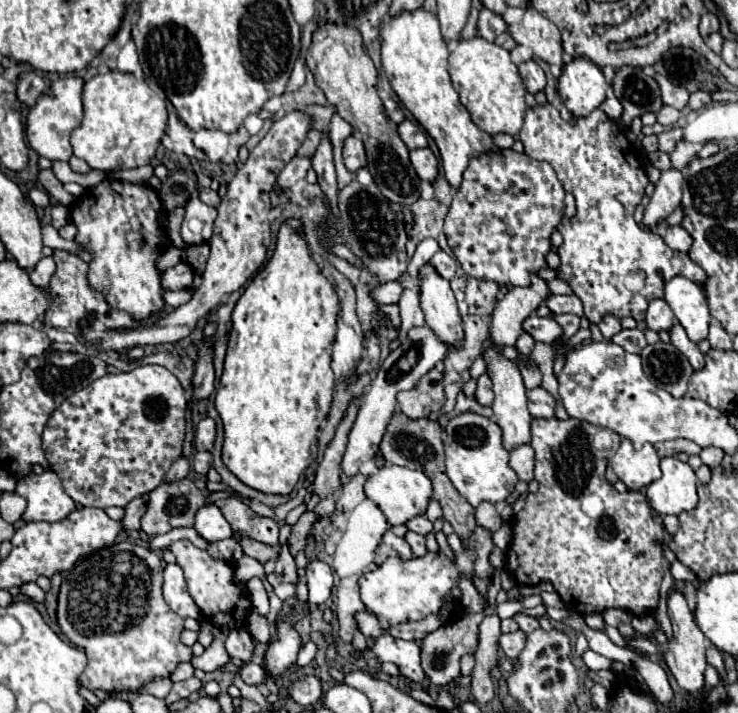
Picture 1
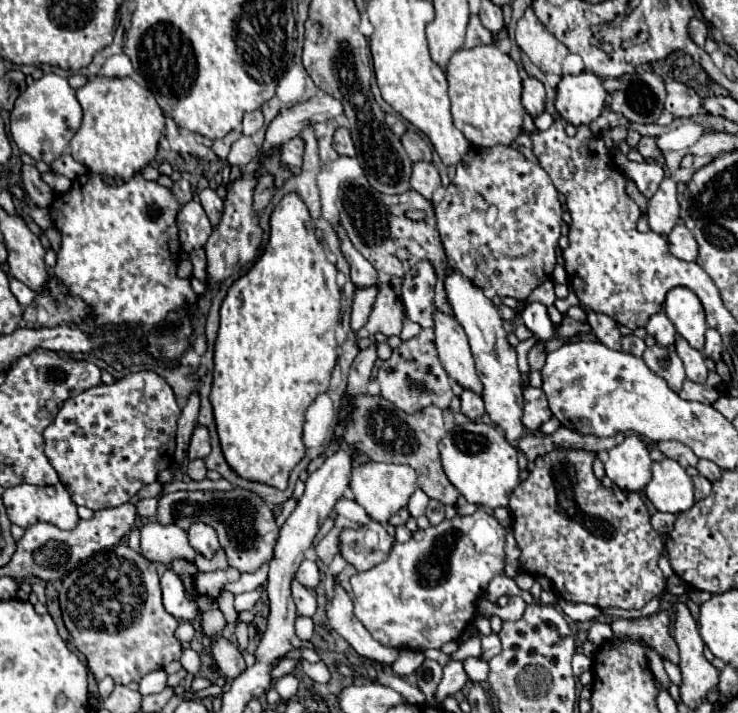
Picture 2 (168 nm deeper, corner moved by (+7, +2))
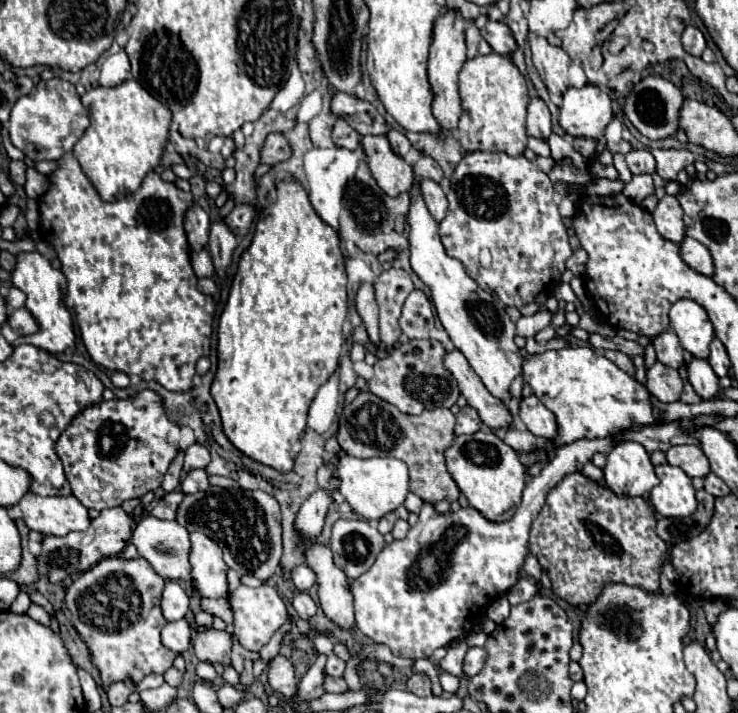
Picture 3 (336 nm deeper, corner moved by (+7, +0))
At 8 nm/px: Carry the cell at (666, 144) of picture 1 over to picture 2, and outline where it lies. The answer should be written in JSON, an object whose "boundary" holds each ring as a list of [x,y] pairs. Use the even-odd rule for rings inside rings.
{"boundary":[[[641,137],[637,149],[641,151],[641,155],[645,159],[657,159],[661,155],[661,151],[657,147],[657,137]]]}

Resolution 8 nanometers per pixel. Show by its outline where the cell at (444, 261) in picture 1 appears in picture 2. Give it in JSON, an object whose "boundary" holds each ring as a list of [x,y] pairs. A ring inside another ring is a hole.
{"boundary":[[[419,261],[407,275],[403,275],[401,301],[405,303],[405,311],[411,321],[421,327],[433,327],[433,289],[437,283],[437,273],[433,263]]]}

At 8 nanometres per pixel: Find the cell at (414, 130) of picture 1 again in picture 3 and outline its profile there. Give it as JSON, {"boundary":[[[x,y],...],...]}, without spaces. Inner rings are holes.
{"boundary":[[[421,155],[421,159],[413,165],[413,171],[419,179],[433,179],[435,183],[441,183],[443,179],[441,167],[431,157],[425,157],[425,155]]]}

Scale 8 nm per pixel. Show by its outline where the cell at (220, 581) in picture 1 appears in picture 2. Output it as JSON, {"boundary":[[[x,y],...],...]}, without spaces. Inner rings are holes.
{"boundary":[[[173,559],[171,563],[171,569],[185,581],[187,577],[193,577],[197,579],[197,573],[199,573],[199,567],[195,563],[187,563],[185,559]]]}

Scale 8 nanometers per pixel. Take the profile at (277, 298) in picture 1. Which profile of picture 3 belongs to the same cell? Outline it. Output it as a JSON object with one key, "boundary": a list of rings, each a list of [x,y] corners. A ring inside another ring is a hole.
{"boundary":[[[279,181],[275,203],[261,213],[253,241],[239,259],[229,301],[219,317],[219,367],[211,395],[219,407],[229,441],[247,457],[287,473],[293,469],[293,453],[299,449],[309,405],[339,363],[343,321],[349,309],[347,273],[339,233],[319,221],[299,181]]]}

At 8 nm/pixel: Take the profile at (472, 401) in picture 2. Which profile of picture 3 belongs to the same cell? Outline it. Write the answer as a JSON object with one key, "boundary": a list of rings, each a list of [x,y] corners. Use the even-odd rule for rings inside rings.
{"boundary":[[[463,407],[457,415],[457,425],[455,425],[455,435],[471,435],[481,429],[481,419],[473,407]]]}

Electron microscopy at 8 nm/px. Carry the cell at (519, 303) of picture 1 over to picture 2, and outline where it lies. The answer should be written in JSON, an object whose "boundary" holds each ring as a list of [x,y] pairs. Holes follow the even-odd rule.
{"boundary":[[[547,279],[547,283],[541,283],[539,287],[535,287],[535,291],[525,299],[527,303],[531,303],[531,301],[539,301],[539,303],[543,303],[543,305],[553,305],[553,301],[555,301],[555,293],[553,293],[553,281],[551,279]]]}

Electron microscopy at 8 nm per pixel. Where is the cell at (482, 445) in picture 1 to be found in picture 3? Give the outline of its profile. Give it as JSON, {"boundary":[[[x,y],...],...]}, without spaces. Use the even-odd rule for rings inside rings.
{"boundary":[[[477,431],[473,435],[455,437],[453,445],[445,451],[445,459],[449,473],[473,509],[477,509],[489,521],[509,521],[515,515],[527,473],[519,461],[519,455],[497,435]]]}

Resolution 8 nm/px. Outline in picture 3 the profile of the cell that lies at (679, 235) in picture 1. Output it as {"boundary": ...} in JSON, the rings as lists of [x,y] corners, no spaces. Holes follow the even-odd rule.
{"boundary":[[[685,237],[685,241],[679,245],[681,249],[681,257],[683,261],[695,269],[697,273],[701,275],[707,275],[711,277],[713,275],[713,261],[711,261],[711,253],[705,245],[701,245],[699,241],[691,239],[691,237]]]}

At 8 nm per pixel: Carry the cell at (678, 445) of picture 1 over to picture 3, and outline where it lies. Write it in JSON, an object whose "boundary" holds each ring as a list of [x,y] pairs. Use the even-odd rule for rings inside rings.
{"boundary":[[[675,445],[667,451],[669,465],[681,467],[689,477],[701,477],[705,479],[709,469],[709,461],[705,453],[697,445]]]}

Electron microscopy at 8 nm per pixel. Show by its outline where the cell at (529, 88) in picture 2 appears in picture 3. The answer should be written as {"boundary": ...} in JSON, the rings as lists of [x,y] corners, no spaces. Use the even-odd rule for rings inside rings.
{"boundary":[[[539,97],[531,99],[527,107],[527,135],[537,139],[549,139],[551,135],[551,113]]]}

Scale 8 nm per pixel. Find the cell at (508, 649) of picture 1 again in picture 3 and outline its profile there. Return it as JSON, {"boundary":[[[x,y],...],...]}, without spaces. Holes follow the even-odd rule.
{"boundary":[[[471,647],[465,655],[465,663],[463,663],[463,673],[467,677],[473,677],[477,675],[483,665],[485,665],[485,659],[487,659],[487,651],[483,647]]]}

